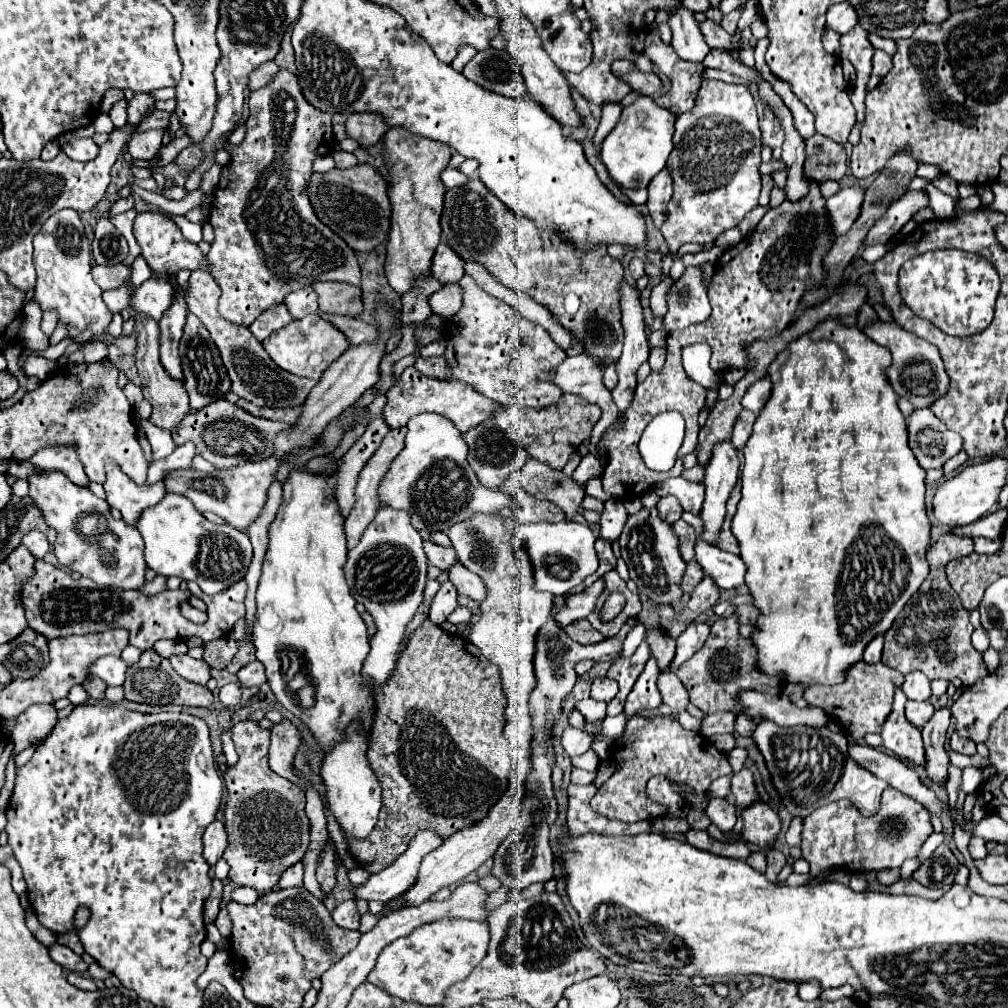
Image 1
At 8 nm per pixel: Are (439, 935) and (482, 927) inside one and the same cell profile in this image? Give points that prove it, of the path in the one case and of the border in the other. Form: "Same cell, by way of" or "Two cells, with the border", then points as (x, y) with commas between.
Same cell, by way of (460, 930)

